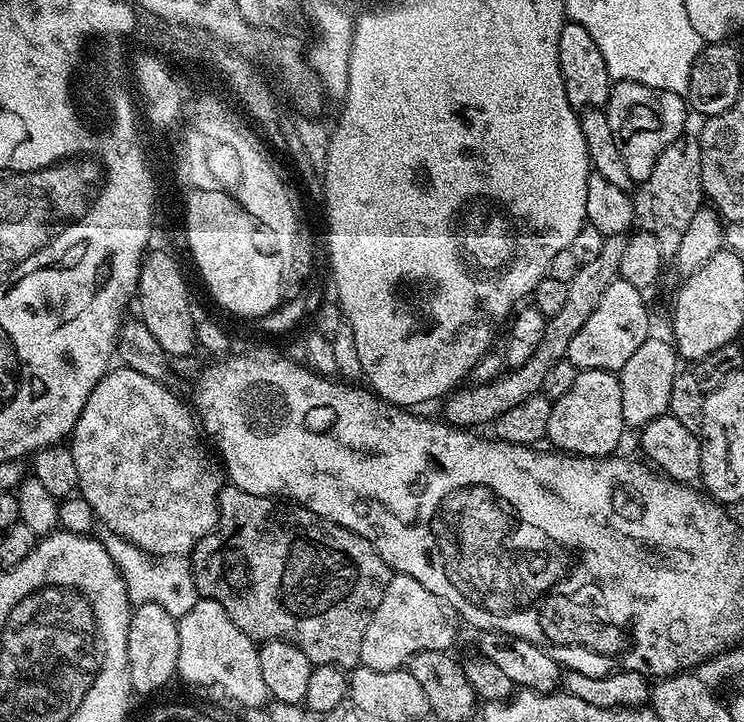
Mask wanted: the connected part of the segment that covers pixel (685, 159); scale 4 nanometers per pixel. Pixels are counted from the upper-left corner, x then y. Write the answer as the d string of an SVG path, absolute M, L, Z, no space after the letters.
M685 134L670 142L670 146L658 154L658 162L654 162L650 178L643 180L637 188L640 189L634 192L634 212L639 217L639 227L654 234L661 255L670 256L670 246L680 246L680 232L686 234L686 226L690 226L694 214L706 198L700 177L699 139L695 135Z

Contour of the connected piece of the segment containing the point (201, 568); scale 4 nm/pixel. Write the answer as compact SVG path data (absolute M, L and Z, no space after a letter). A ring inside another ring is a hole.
M231 486L221 488L216 529L198 541L190 553L190 563L199 595L218 602L230 614L230 622L253 642L285 640L298 646L313 666L336 664L345 670L360 664L362 636L394 575L378 550L358 533L314 514L309 508L285 506L271 496L248 494Z

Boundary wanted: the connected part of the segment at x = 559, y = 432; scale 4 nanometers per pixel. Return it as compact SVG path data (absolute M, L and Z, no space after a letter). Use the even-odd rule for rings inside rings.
M606 370L577 371L566 394L555 397L546 437L553 449L573 456L611 456L626 433L622 418L622 390L617 373Z

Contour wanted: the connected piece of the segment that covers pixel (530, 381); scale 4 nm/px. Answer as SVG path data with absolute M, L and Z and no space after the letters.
M627 235L607 237L602 251L598 253L598 258L581 264L578 274L574 274L574 278L569 282L566 290L566 306L562 306L562 310L558 310L558 314L547 317L542 342L538 346L538 350L534 350L530 362L526 362L520 368L501 371L493 380L487 381L483 386L476 386L480 388L472 388L469 392L453 391L443 401L443 404L445 403L443 419L457 428L472 430L477 427L475 424L491 425L502 414L506 414L506 410L510 410L510 406L518 406L518 402L537 395L548 380L552 367L567 357L570 338L574 338L574 334L578 334L578 330L582 330L586 318L590 318L590 314L594 314L594 306L598 306L598 302L602 302L602 294L606 294L606 286L610 286L610 282L618 279L622 253L626 251L627 245Z

